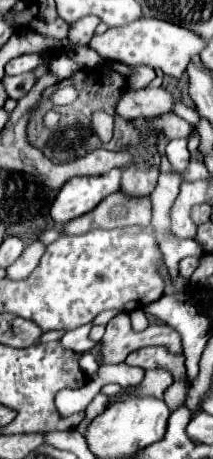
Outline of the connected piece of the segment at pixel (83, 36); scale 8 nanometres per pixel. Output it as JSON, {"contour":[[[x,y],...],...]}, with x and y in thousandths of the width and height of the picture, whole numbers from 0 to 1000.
{"contour":[[[385,37],[366,50],[329,54],[319,85],[347,98],[413,98],[423,85],[441,81],[441,68],[451,68],[460,50],[469,50],[460,37]]]}

